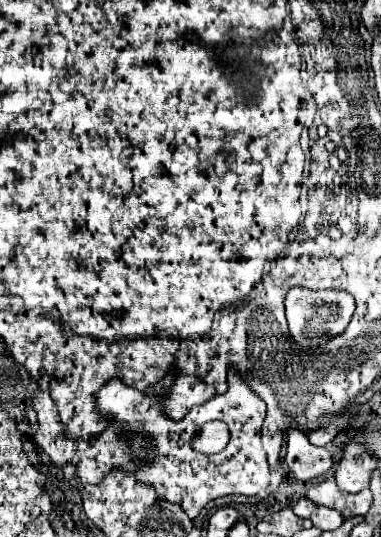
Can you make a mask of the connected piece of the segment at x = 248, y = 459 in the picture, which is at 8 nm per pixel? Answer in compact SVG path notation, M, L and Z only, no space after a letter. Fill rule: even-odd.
M229 370L227 378L229 390L205 402L201 412L189 412L183 422L165 418L165 414L161 414L161 406L157 406L151 394L141 394L139 390L127 388L117 378L109 380L105 388L97 392L97 404L103 412L113 414L113 424L107 426L105 432L93 442L65 438L65 427L50 397L50 381L51 376L41 371L37 394L33 396L33 404L39 416L39 430L34 434L33 441L51 456L53 464L63 470L67 480L79 478L81 482L101 482L101 478L113 468L135 472L137 480L151 482L155 486L159 498L181 504L189 518L195 518L213 498L227 494L255 496L269 486L267 454L261 444L265 404L241 378L237 378L237 374L233 374L233 370ZM209 420L223 420L231 432L227 448L213 456L199 454L189 446L193 434Z

